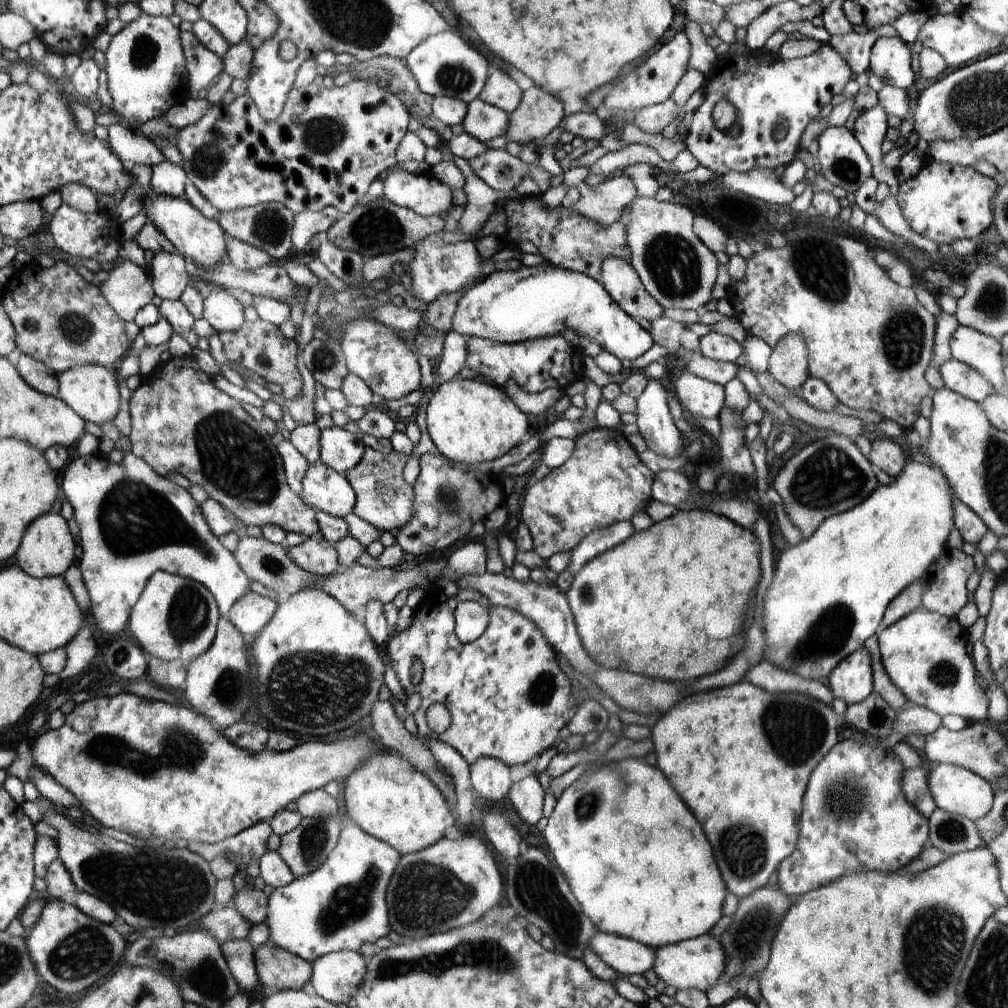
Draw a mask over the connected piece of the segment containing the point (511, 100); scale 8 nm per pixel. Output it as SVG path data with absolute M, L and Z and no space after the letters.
M497 69L486 79L478 99L486 104L498 107L508 114L516 114L518 105L522 104L522 95L523 91L518 87L516 81L509 78L504 71Z

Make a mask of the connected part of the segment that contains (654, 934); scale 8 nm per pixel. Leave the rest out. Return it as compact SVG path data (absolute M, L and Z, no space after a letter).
M625 759L619 762L604 762L598 766L593 765L582 778L568 786L562 796L557 799L556 807L548 818L548 826L541 833L554 856L556 866L563 873L570 891L579 903L582 913L598 931L640 942L654 950L707 935L722 917L722 906L727 889L722 884L722 876L716 868L712 846L708 844L708 840L702 832L702 826L692 816L692 812L686 808L686 804L672 792L670 784L664 780L662 772L646 766L642 759Z

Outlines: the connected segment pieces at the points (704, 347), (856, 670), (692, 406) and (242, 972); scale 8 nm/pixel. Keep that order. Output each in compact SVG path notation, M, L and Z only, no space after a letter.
M711 331L700 340L700 356L705 360L736 362L742 355L742 346L723 333Z
M862 646L857 652L844 658L828 676L828 687L835 698L850 704L866 700L874 690L872 676L872 658L870 652Z
M685 371L674 384L675 398L682 408L702 418L713 419L724 408L725 388Z
M230 940L221 945L221 952L240 990L254 990L258 974L254 964L254 949L247 940Z

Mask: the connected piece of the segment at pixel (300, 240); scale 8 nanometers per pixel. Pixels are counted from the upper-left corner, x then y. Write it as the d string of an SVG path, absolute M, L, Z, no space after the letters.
M308 209L293 216L291 239L294 252L304 252L304 247L317 233L326 232L336 221L325 217L321 211L314 212Z

